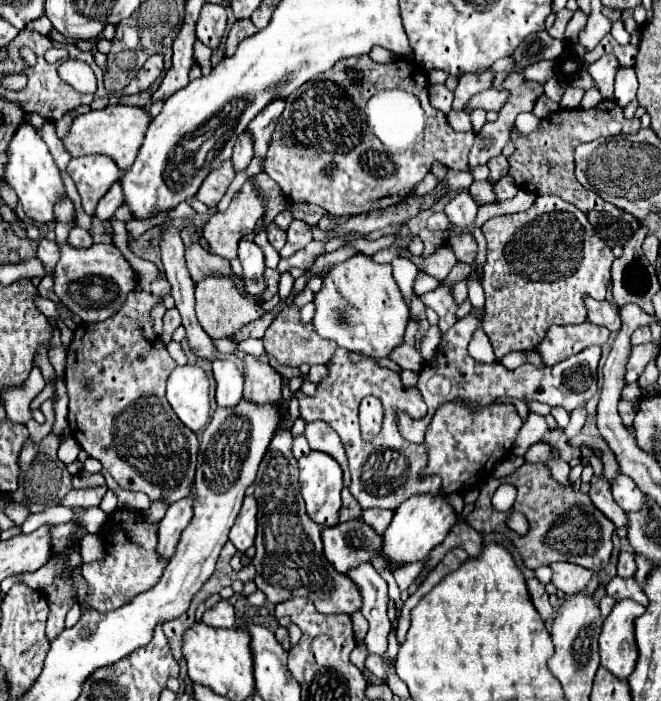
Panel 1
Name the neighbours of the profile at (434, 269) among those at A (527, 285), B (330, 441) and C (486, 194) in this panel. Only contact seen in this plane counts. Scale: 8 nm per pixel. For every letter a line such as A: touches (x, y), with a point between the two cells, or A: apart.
A: apart
B: apart
C: apart

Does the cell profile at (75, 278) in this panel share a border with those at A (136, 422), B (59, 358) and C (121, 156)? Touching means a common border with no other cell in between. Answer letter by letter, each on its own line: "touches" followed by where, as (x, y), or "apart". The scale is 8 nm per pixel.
A: touches (112, 314)
B: apart
C: apart

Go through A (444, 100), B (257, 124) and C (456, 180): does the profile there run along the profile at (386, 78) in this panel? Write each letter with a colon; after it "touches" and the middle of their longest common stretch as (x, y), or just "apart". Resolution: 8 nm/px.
A: touches (436, 108)
B: touches (274, 128)
C: touches (458, 170)

